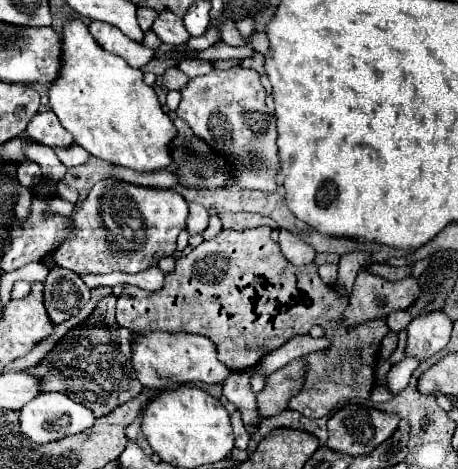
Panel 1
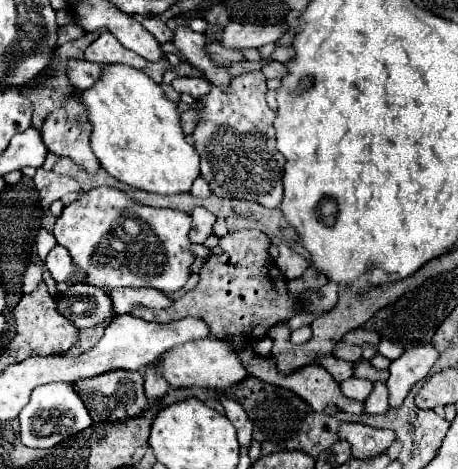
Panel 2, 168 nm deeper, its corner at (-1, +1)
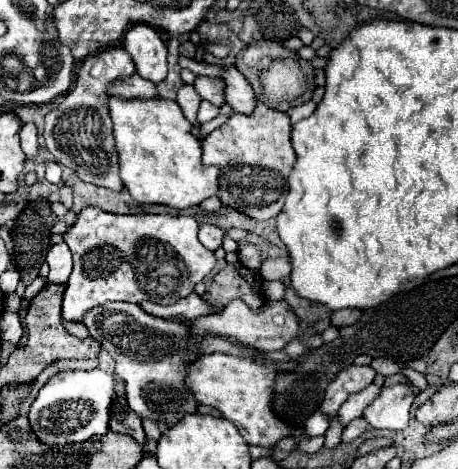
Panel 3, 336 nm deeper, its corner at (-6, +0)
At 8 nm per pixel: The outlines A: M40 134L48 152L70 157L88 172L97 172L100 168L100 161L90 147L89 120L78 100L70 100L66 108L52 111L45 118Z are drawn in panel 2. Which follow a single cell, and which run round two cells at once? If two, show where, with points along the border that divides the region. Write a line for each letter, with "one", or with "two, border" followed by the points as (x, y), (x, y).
A: one

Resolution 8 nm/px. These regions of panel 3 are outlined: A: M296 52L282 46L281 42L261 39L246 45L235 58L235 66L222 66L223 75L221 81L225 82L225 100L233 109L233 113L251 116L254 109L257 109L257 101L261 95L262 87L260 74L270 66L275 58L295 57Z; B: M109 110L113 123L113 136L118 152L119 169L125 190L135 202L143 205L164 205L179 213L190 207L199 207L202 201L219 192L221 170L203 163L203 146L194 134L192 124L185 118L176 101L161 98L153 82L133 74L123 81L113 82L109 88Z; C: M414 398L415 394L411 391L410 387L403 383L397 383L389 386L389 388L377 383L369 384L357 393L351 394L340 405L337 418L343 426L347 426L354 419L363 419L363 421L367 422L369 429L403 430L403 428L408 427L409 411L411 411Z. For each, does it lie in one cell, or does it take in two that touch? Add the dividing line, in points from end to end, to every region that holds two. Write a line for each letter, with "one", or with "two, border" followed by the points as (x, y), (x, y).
A: two, border (234, 66), (243, 75), (256, 97)
B: two, border (111, 96), (116, 95), (131, 100), (148, 100), (159, 96)
C: two, border (380, 385), (378, 393), (362, 409), (361, 418)

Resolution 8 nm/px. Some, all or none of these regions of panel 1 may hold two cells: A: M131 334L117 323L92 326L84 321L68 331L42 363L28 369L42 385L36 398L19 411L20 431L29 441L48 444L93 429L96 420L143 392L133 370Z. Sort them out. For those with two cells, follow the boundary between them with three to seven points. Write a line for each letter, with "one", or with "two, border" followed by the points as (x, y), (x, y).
A: two, border (42, 391), (60, 391), (73, 400), (85, 405), (96, 419)

